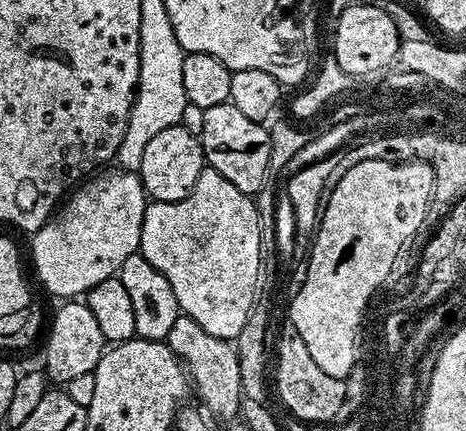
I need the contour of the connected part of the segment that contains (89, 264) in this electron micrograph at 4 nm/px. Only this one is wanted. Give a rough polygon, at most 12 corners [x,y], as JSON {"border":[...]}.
{"border":[[93,175],[31,237],[36,276],[83,297],[137,255],[144,183]]}

